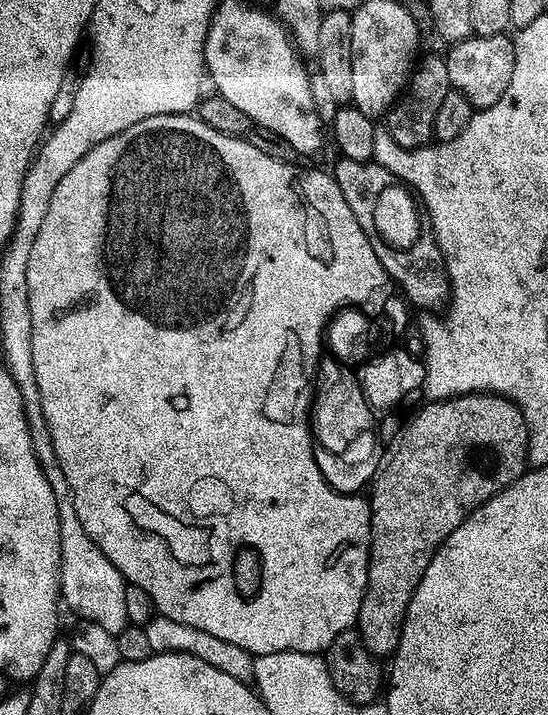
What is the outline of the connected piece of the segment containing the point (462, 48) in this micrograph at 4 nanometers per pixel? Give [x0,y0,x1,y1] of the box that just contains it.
[444,32,516,109]

